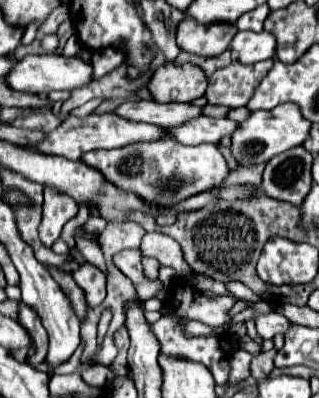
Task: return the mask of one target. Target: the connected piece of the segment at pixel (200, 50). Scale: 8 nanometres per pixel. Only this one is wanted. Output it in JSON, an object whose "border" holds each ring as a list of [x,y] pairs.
{"border":[[[187,18],[187,22],[179,26],[177,42],[185,52],[193,52],[199,56],[219,56],[229,48],[235,34],[237,34],[235,24],[205,26]]]}

